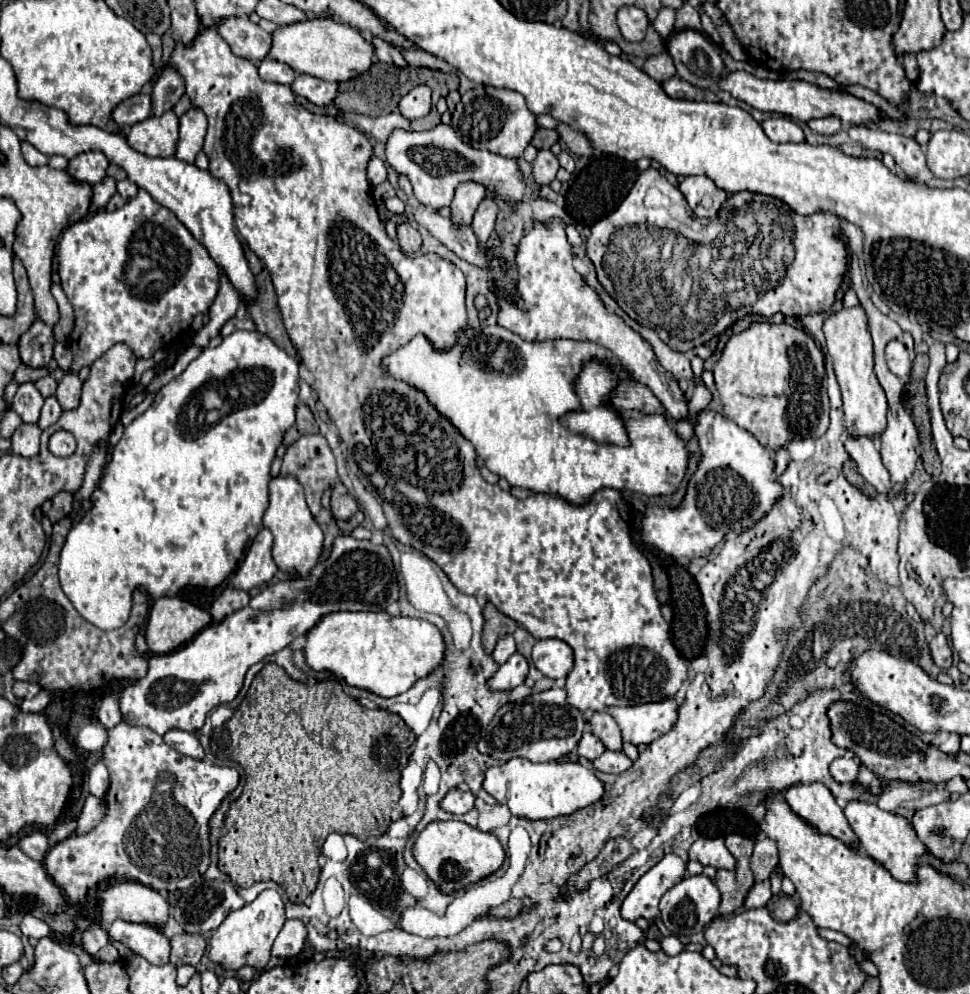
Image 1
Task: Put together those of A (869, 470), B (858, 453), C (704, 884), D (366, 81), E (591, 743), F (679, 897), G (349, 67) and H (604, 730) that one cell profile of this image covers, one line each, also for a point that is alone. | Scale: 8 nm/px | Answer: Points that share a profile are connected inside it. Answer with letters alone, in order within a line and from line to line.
A B
C F
D
E
G
H

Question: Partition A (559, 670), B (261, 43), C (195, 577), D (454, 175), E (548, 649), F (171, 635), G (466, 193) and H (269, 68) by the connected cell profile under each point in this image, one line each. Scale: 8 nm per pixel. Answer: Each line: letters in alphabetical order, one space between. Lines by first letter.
A E
B
C
D
F
G
H

